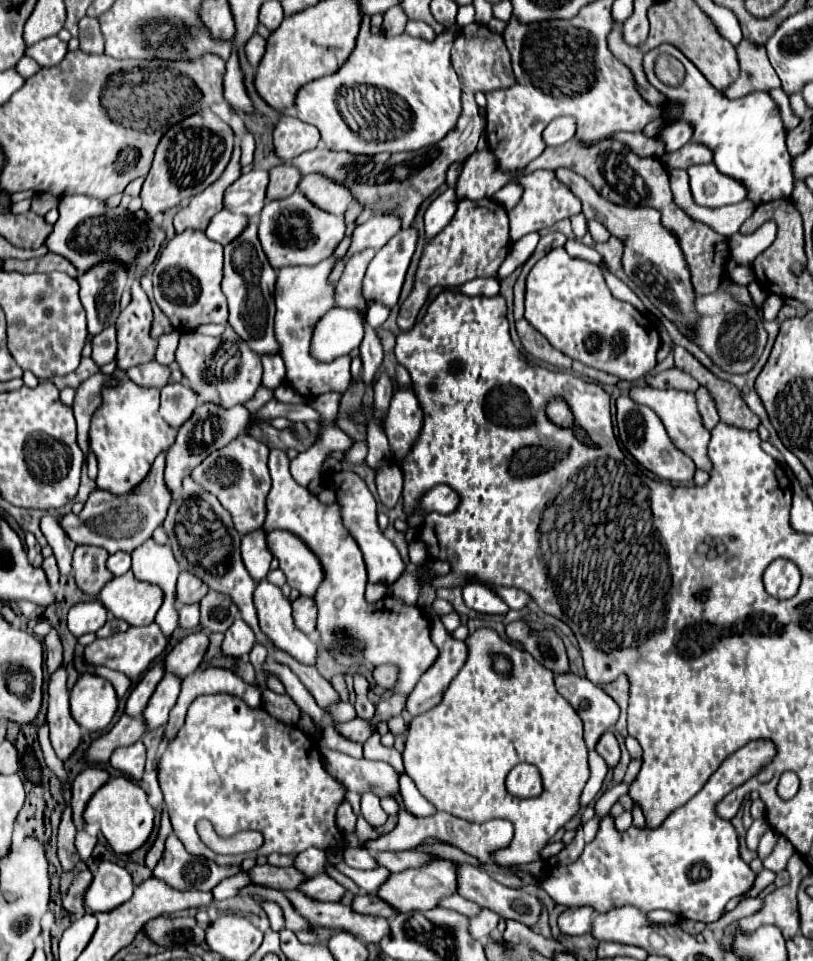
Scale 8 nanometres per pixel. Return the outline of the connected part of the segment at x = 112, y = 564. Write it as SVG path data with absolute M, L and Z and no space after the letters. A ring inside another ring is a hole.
M114 553L108 557L108 569L114 573L114 575L124 575L128 569L130 569L130 555L128 553Z

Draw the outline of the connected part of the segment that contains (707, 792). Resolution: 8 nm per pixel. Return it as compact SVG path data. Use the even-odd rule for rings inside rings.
M772 741L751 742L732 753L718 771L712 773L702 791L686 805L672 811L656 829L632 825L626 831L618 831L614 817L610 813L604 815L594 841L584 847L584 853L570 865L548 869L546 877L540 879L544 891L560 905L588 905L598 913L614 909L604 903L614 901L616 907L632 905L642 913L666 909L676 915L682 913L680 917L684 919L716 921L724 913L726 903L746 893L756 877L738 853L738 835L732 823L714 813L714 805L732 791L734 783L746 782L776 755ZM734 771L738 773L736 781L732 777Z

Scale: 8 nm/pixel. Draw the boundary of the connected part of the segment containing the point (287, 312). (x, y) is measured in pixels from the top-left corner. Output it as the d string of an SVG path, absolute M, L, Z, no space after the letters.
M324 259L312 267L284 267L278 271L276 281L276 317L274 317L274 337L280 345L280 357L286 365L286 383L294 387L302 397L314 399L322 393L344 393L350 385L350 357L338 357L332 363L322 363L310 357L312 329L316 321L332 307L334 287L328 285L328 275L336 259Z

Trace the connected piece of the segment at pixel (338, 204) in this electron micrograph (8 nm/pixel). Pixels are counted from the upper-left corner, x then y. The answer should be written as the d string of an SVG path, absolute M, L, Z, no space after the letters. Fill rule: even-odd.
M306 175L300 179L298 189L312 201L318 209L326 209L328 213L342 215L352 201L352 193L322 175Z

